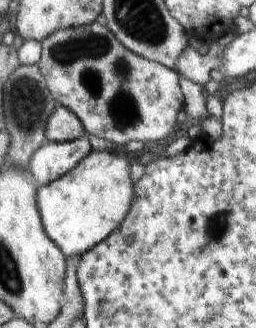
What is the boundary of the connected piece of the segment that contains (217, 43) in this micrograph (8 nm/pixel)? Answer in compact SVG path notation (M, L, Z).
M229 31L225 35L211 39L210 49L205 55L199 54L197 50L188 46L179 54L179 58L175 62L177 72L191 82L206 85L211 80L210 74L213 73L213 70L221 68L221 52L231 44L237 35L234 31Z

